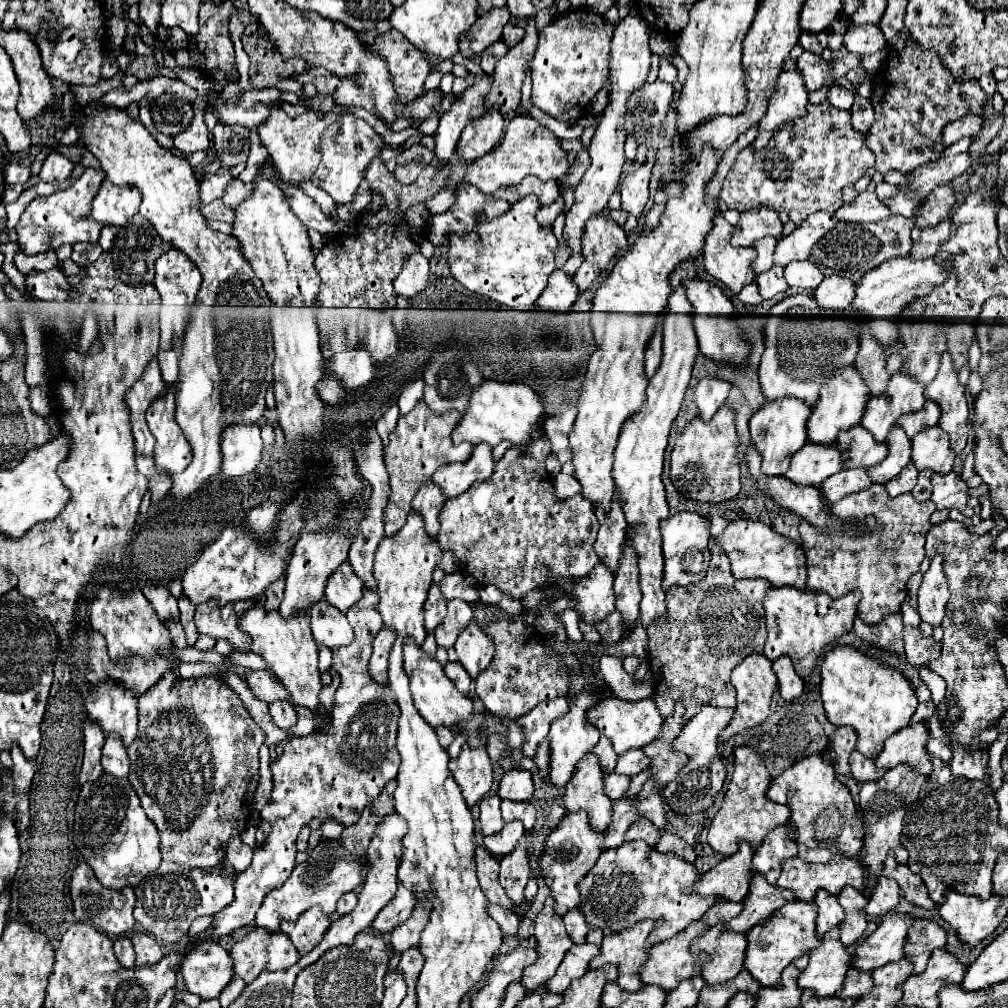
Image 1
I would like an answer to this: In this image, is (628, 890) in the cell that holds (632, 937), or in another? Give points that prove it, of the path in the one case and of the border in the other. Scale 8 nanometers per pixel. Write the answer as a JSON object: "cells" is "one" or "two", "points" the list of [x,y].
{"cells":"two","points":[[605,931],[621,931],[646,919],[661,919],[660,924],[655,926],[654,930],[651,930],[646,945],[649,948]]}

